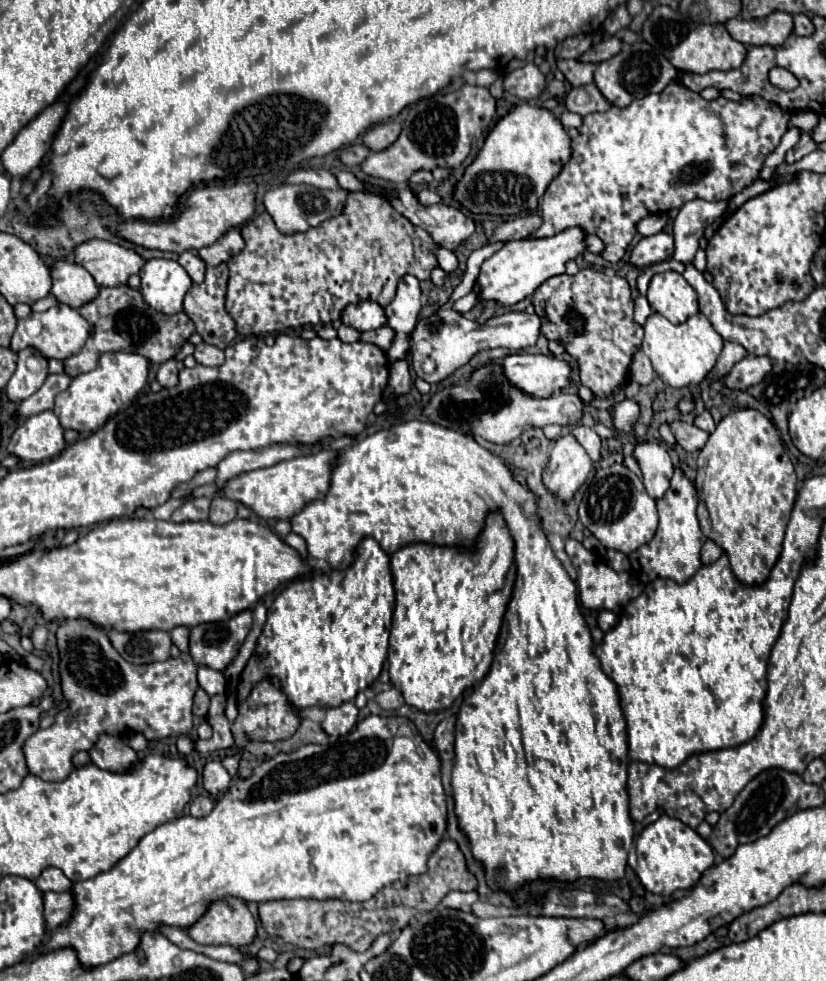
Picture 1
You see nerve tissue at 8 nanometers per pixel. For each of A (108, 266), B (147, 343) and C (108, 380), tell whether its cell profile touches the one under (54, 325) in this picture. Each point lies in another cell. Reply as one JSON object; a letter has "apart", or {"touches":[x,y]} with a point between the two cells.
{"A":"apart","B":{"touches":[87,337]},"C":"apart"}

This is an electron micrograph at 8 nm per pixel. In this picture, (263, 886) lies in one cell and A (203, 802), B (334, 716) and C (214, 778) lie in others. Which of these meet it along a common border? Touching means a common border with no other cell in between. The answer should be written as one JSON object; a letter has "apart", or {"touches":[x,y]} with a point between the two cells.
{"A":{"touches":[206,814]},"B":{"touches":[349,731]},"C":{"touches":[226,790]}}

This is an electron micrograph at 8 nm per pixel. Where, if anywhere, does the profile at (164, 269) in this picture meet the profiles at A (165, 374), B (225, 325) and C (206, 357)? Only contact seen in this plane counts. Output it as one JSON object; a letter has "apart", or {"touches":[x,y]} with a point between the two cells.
{"A":"apart","B":{"touches":[184,296]},"C":"apart"}

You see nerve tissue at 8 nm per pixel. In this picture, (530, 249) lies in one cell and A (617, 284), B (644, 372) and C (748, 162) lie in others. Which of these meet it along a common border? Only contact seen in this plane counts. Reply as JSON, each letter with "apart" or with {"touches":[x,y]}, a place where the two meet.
{"A":{"touches":[543,282]},"B":"apart","C":{"touches":[561,230]}}

